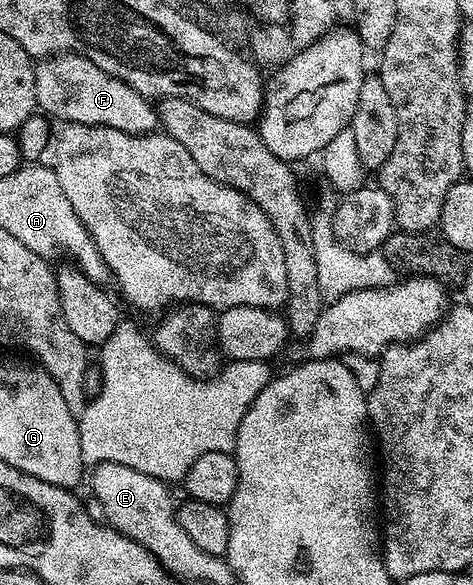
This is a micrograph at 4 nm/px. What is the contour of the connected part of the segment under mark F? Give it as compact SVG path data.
M63 52L60 56L36 61L35 98L38 109L54 121L107 126L136 136L152 133L159 124L156 107L146 97L76 52Z

